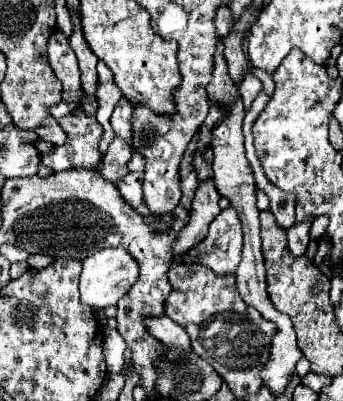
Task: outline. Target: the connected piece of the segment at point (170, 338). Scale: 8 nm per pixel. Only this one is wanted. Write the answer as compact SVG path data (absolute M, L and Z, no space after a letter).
M162 315L162 317L156 317L156 319L154 317L144 319L144 325L152 333L152 337L156 337L160 343L164 343L168 347L180 347L184 351L190 351L188 333L176 321Z

